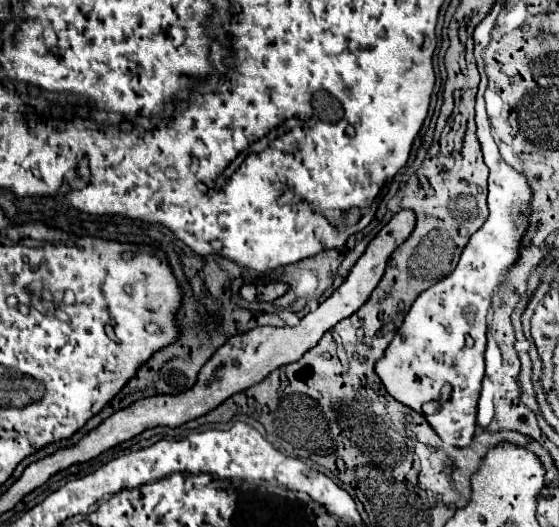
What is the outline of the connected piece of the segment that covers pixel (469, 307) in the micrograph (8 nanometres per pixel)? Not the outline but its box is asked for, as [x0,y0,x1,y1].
[376,3,532,447]

